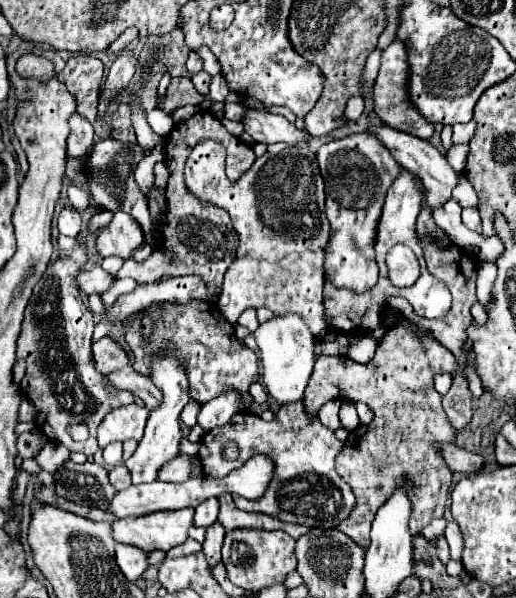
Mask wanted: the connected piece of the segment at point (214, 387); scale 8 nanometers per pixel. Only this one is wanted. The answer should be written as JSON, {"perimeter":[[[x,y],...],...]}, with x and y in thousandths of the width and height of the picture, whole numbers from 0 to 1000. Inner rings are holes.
{"perimeter":[[[368,502],[364,508],[306,505],[302,512],[302,518],[283,515],[279,522],[267,522],[267,528],[258,528],[242,559],[242,570],[262,595],[260,617],[275,625],[287,625],[283,595],[295,585],[306,585],[306,579],[329,579],[333,589],[364,615],[372,669],[380,669],[384,676],[399,676],[430,656],[453,649],[473,662],[477,686],[477,679],[488,669],[488,662],[481,659],[481,645],[502,634],[502,600],[488,592],[484,582],[465,575],[465,569],[453,562],[450,542],[438,538],[422,512],[395,502]],[[283,525],[298,535],[298,555],[287,565],[275,562],[275,532]]]}

